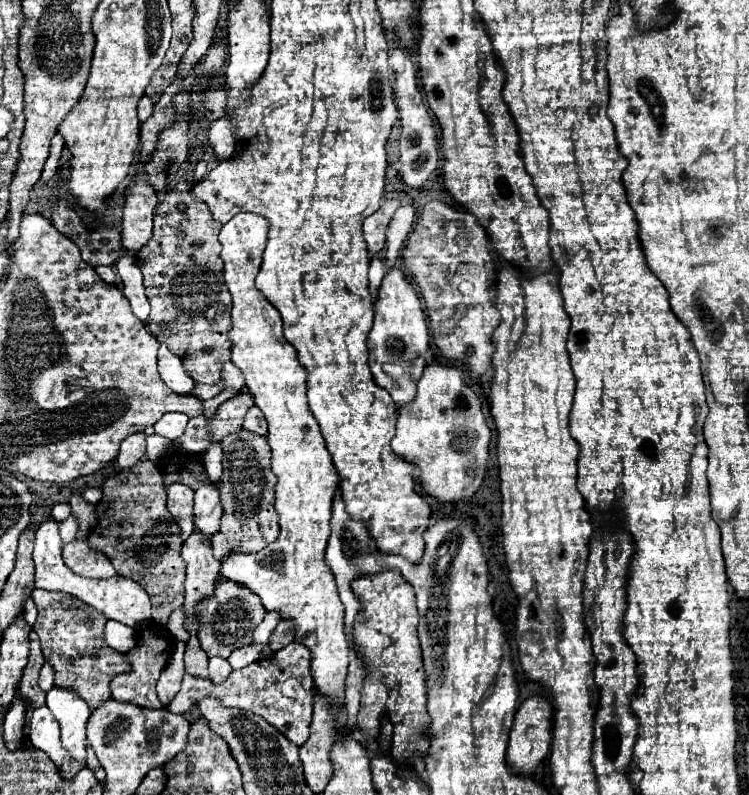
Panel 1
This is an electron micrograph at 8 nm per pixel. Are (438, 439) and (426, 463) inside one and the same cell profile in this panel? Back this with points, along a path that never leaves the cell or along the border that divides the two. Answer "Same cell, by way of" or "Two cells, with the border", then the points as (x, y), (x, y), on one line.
Same cell, by way of (428, 452)

